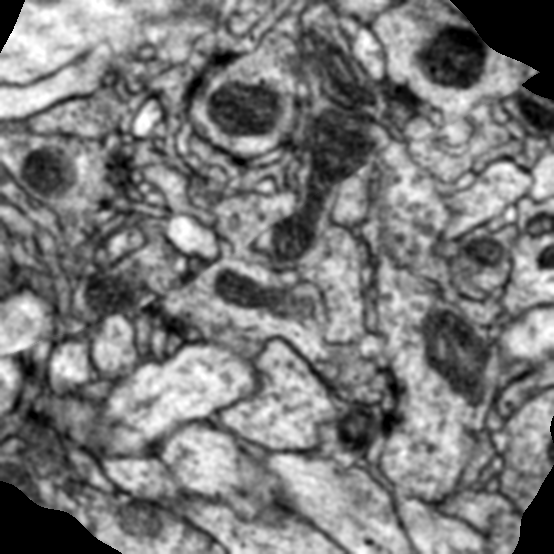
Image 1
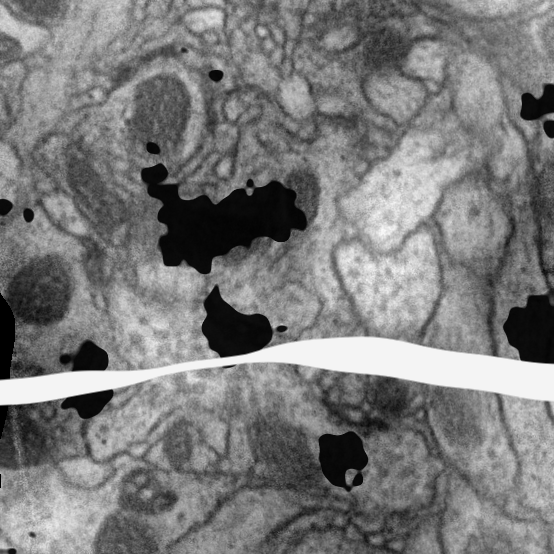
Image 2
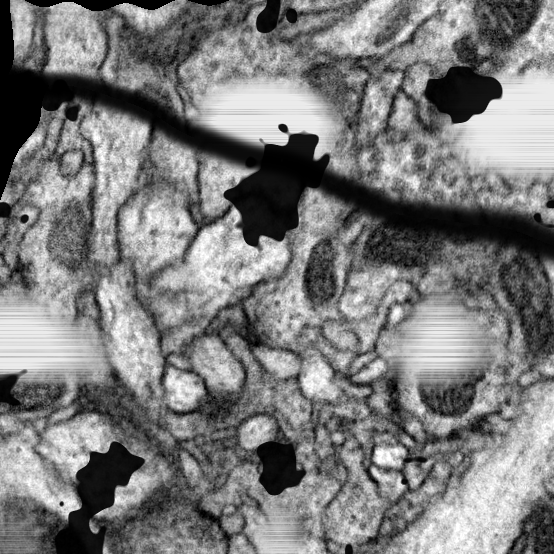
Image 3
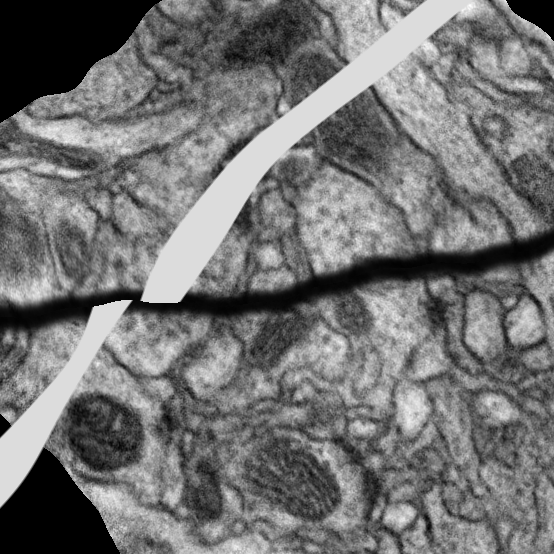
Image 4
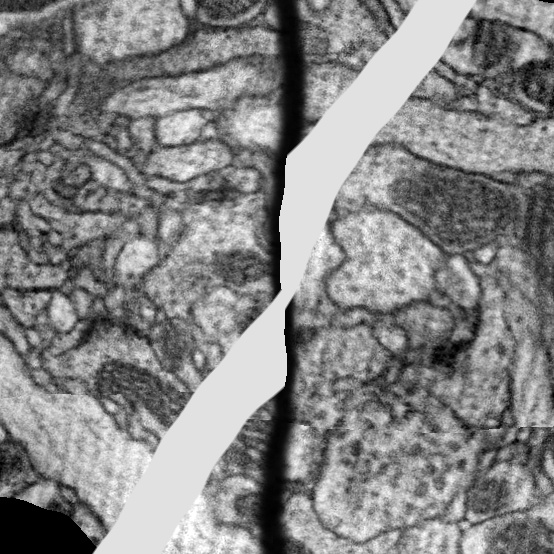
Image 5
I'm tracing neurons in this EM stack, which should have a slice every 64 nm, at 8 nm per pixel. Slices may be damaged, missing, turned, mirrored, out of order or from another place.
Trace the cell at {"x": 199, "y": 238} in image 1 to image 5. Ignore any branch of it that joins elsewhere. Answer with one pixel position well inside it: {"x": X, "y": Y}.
{"x": 138, "y": 256}

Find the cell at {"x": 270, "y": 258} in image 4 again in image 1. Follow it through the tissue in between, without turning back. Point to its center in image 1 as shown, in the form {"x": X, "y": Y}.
{"x": 371, "y": 345}

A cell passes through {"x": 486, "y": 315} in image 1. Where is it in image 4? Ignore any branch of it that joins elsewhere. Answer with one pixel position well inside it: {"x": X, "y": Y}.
{"x": 128, "y": 216}

